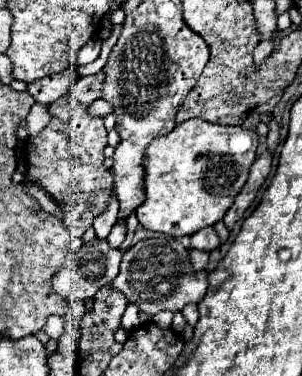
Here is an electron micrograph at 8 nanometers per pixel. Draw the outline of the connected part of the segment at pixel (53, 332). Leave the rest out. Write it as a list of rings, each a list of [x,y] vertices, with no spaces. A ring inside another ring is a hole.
[[[50,315],[46,325],[44,325],[44,331],[48,333],[50,339],[60,339],[60,335],[64,331],[64,317],[62,315]]]

